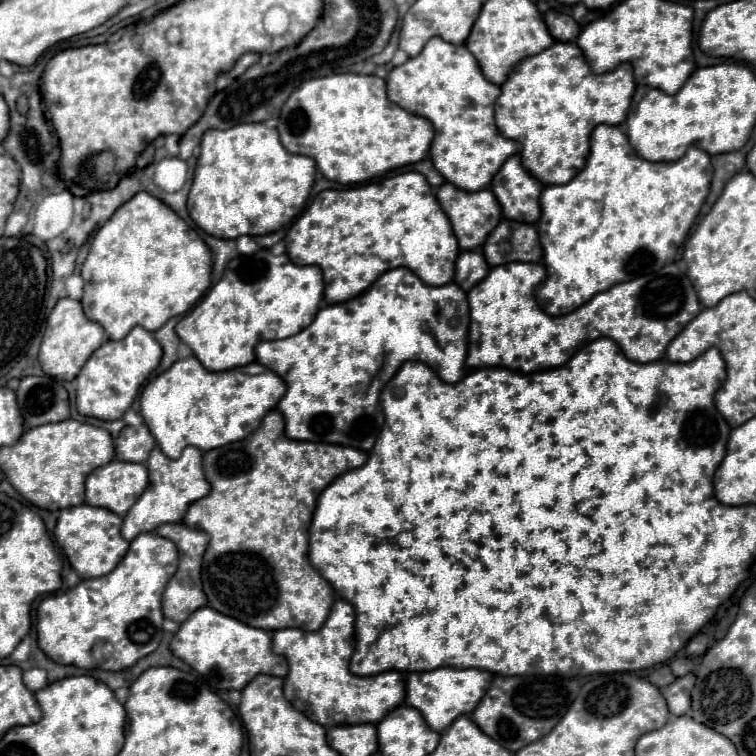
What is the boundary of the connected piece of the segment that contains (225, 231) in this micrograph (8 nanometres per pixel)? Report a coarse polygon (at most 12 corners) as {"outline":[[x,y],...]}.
{"outline":[[263,122],[207,130],[187,208],[217,238],[277,232],[317,166]]}

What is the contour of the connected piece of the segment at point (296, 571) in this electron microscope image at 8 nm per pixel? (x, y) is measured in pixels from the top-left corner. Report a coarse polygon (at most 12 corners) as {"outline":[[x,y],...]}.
{"outline":[[271,410],[203,454],[209,606],[319,630],[317,498],[367,452],[285,436]]}

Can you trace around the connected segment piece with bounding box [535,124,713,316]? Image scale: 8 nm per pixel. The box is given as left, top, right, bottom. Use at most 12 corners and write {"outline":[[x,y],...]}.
{"outline":[[599,124],[541,194],[547,280],[569,314],[661,270],[709,194],[711,156],[649,162]]}

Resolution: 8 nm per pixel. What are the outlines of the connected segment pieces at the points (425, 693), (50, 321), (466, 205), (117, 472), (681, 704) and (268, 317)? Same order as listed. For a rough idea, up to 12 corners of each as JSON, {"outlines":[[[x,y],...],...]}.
{"outlines":[[[437,668],[407,676],[407,704],[443,732],[471,714],[493,674]],[[61,298],[47,318],[39,364],[73,380],[107,340],[77,300]],[[449,182],[437,200],[461,250],[481,248],[501,222],[491,190]],[[111,460],[87,478],[85,502],[125,516],[147,466]],[[687,674],[661,692],[669,712],[683,716],[691,710],[695,676]],[[233,258],[175,332],[211,372],[307,328],[319,266]]]}

